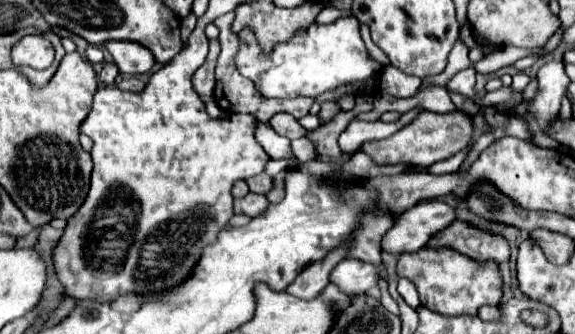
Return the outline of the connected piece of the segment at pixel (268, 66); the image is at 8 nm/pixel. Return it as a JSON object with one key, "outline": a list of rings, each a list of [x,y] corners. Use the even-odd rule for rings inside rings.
{"outline":[[[344,17],[330,25],[310,23],[304,31],[294,33],[286,43],[278,43],[270,53],[262,53],[252,29],[242,29],[238,41],[240,49],[234,57],[234,65],[242,77],[254,81],[258,93],[266,99],[316,99],[320,93],[334,91],[342,85],[362,85],[382,69],[382,65],[368,53],[356,17]]]}

